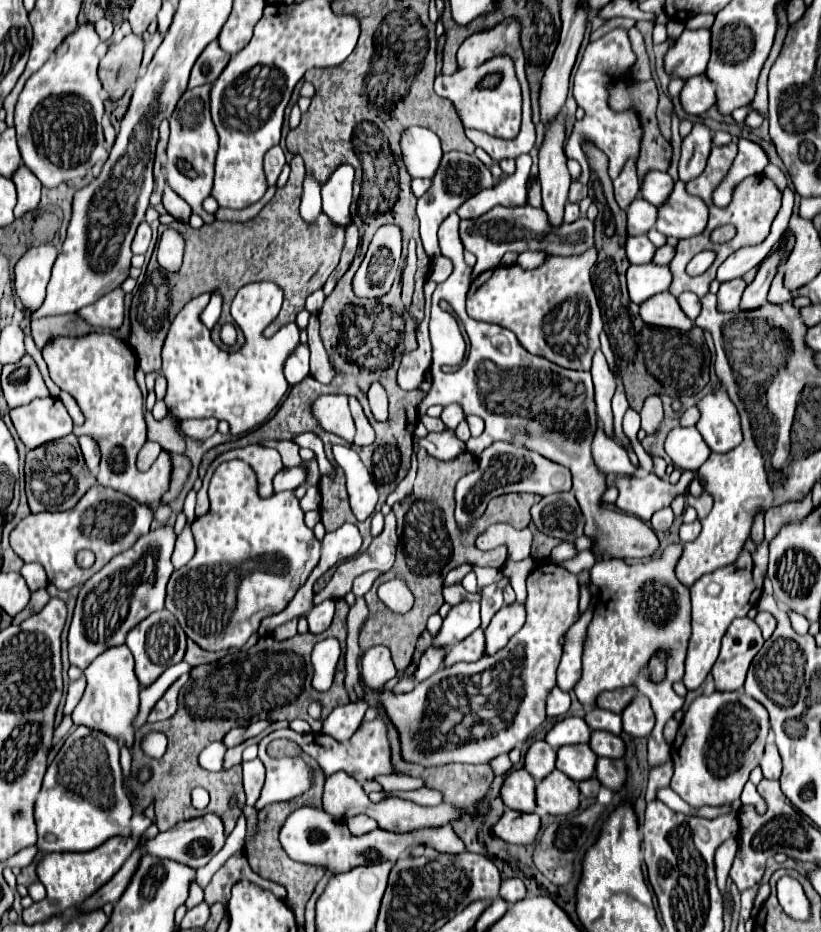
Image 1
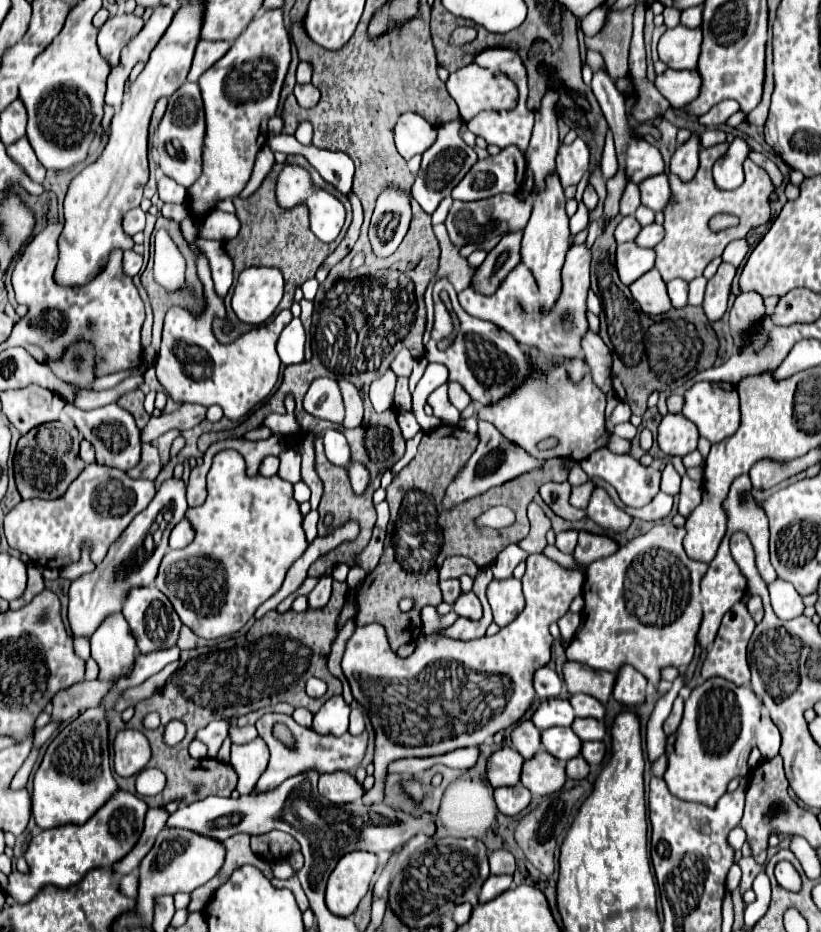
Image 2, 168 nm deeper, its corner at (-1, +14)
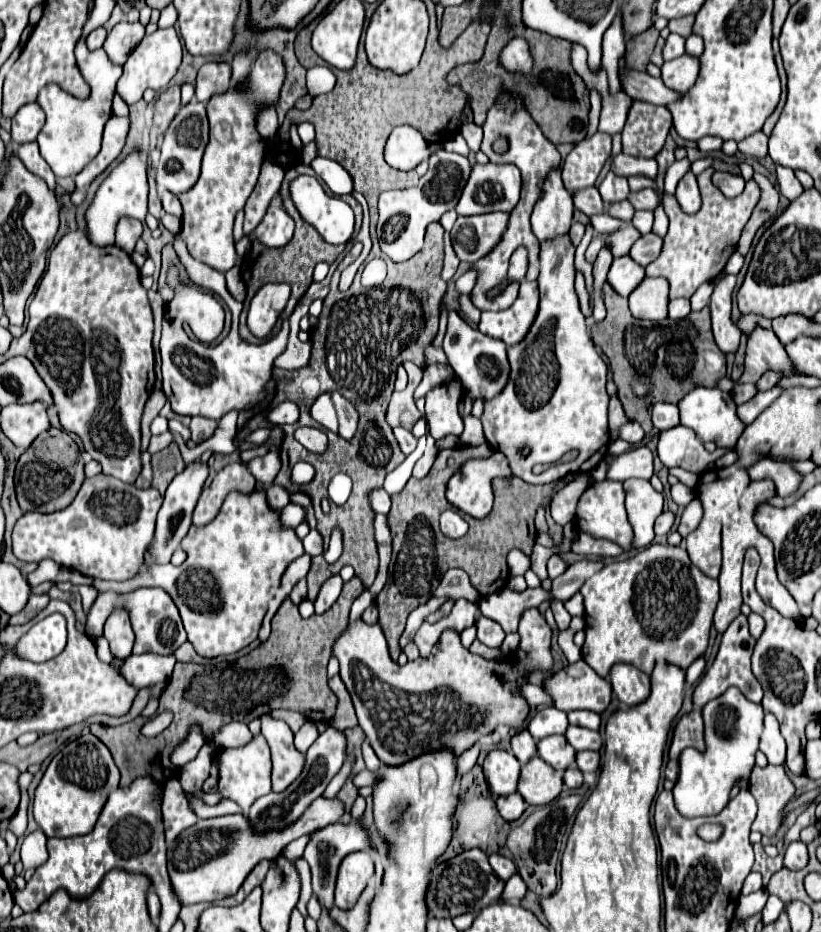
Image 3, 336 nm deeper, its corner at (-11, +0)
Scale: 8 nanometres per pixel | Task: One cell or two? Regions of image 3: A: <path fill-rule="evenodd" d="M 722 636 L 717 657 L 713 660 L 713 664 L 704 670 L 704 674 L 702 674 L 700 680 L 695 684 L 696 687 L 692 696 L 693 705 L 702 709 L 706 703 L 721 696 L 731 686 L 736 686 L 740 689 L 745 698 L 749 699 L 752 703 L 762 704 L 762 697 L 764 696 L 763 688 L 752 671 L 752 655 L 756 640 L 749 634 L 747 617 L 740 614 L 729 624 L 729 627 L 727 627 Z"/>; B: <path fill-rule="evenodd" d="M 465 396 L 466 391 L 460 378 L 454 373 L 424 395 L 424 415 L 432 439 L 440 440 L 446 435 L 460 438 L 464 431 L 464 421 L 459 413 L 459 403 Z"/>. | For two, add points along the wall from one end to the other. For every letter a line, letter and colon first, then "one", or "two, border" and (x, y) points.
A: one
B: one

